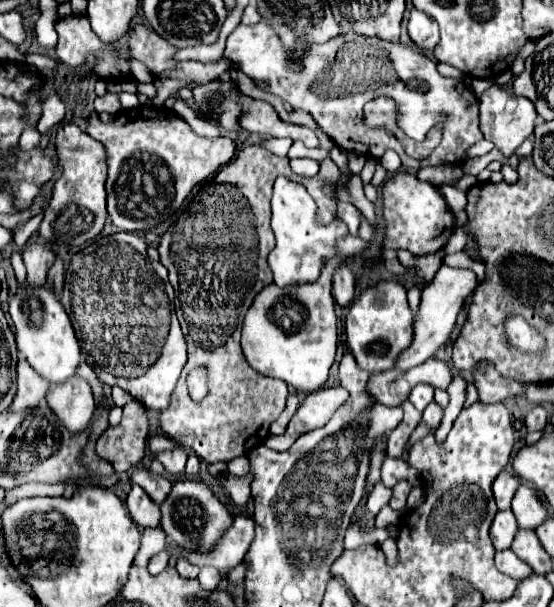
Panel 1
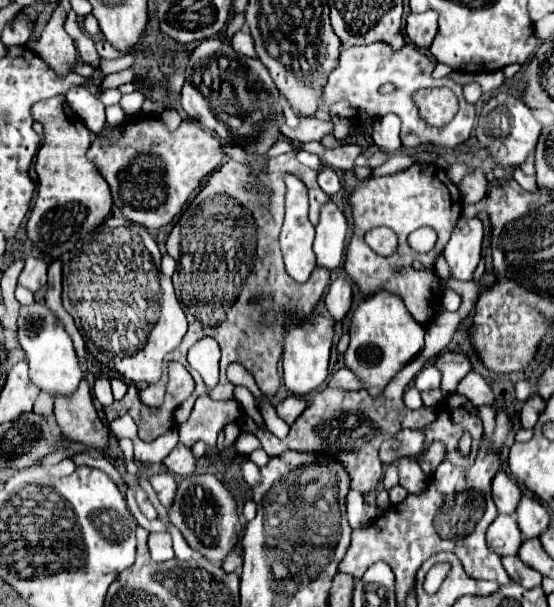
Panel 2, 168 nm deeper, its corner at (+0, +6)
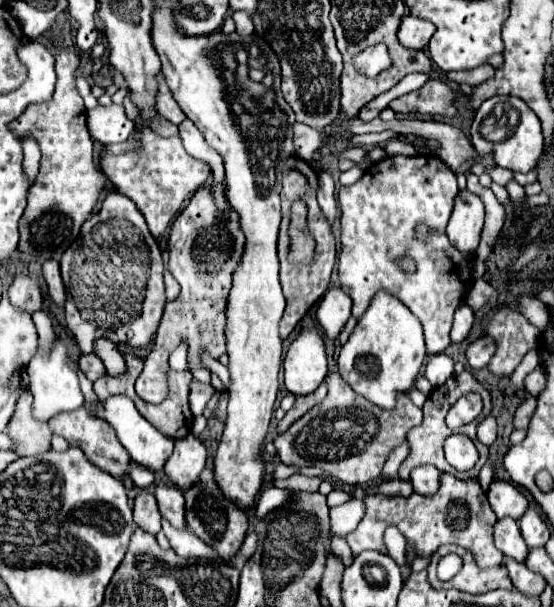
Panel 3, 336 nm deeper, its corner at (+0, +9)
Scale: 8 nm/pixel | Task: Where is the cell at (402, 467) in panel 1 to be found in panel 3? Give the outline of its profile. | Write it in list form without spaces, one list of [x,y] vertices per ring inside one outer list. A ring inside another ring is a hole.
[[[431,465],[415,467],[411,471],[411,483],[415,493],[433,495],[439,489],[439,477],[441,477],[441,471],[437,467],[431,467]]]

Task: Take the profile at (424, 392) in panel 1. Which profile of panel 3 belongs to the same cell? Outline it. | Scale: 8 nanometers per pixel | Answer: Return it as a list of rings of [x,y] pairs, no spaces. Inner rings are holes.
[[[445,353],[433,355],[427,365],[425,365],[425,377],[431,381],[433,387],[443,385],[453,373],[453,359],[447,357]]]

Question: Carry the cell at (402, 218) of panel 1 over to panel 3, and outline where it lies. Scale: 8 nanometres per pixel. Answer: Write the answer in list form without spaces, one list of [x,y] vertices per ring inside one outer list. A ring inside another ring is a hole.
[[[433,155],[385,157],[377,163],[371,163],[369,169],[363,173],[363,177],[355,185],[341,187],[337,193],[337,203],[341,211],[339,215],[339,221],[341,221],[339,281],[341,281],[341,289],[353,299],[353,315],[359,319],[369,307],[377,291],[383,289],[391,293],[393,297],[403,301],[413,311],[413,315],[417,315],[419,321],[423,323],[429,355],[445,351],[445,347],[451,343],[449,331],[453,325],[453,315],[465,303],[465,295],[473,285],[471,257],[467,257],[467,253],[463,255],[461,251],[457,251],[445,233],[449,215],[453,211],[453,199],[457,193],[459,189],[457,189],[455,173],[439,157],[433,157]],[[421,223],[429,227],[429,235],[425,241],[417,239],[417,233],[415,233],[415,227]],[[405,257],[415,261],[415,271],[407,273],[399,267],[399,259],[405,259]]]

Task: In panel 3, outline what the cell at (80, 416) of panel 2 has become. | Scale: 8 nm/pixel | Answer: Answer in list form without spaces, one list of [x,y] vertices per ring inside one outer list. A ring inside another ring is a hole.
[[[83,407],[57,415],[55,419],[49,421],[49,427],[55,435],[61,435],[71,447],[79,447],[83,449],[83,453],[87,455],[87,459],[97,465],[99,469],[107,471],[109,475],[117,477],[117,479],[125,479],[129,475],[129,467],[131,467],[131,457],[127,455],[125,447],[119,443],[119,439],[115,439],[115,431],[111,431],[109,423],[103,423],[103,419],[91,419],[91,415],[87,415],[87,411],[83,411]]]

